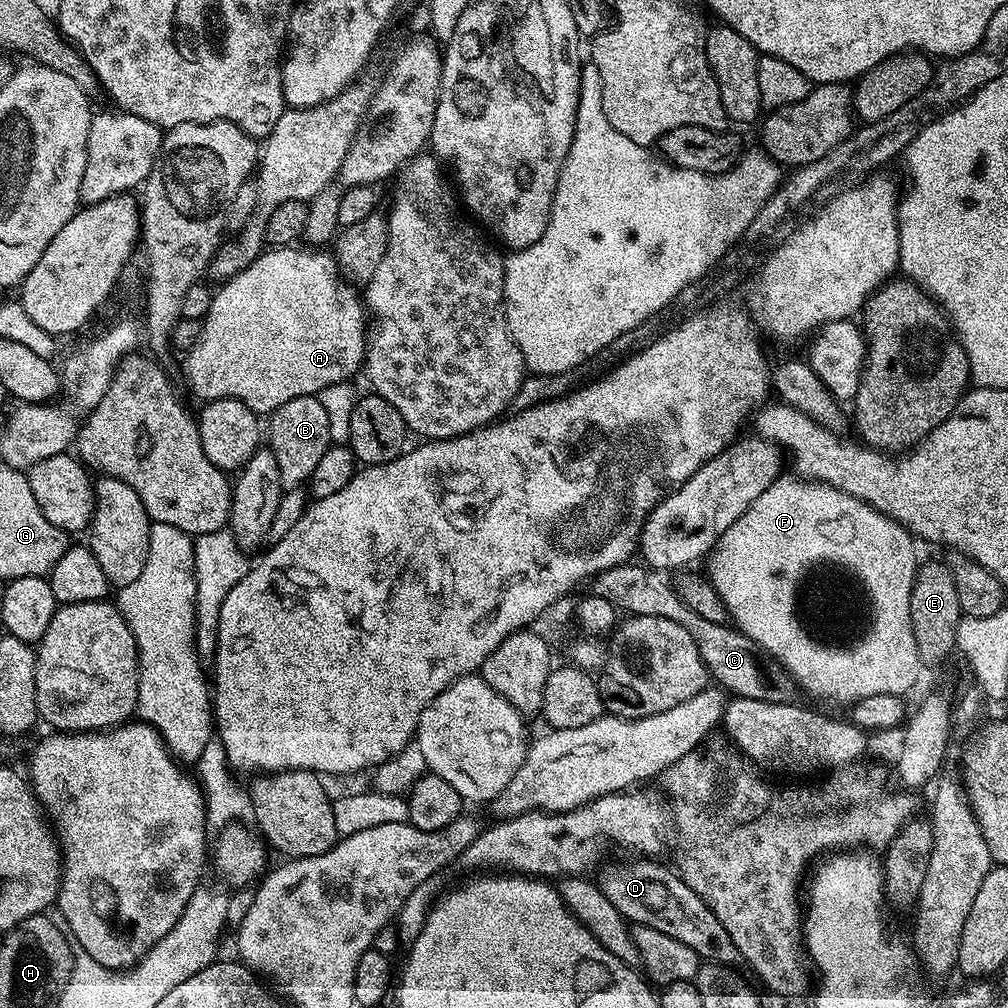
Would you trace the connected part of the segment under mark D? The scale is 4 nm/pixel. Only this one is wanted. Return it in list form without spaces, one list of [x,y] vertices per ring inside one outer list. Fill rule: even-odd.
[[[640,858],[632,863],[636,864],[612,864],[604,873],[599,873],[600,878],[598,876],[602,894],[629,925],[641,924],[650,926],[650,930],[662,930],[662,934],[670,934],[670,938],[678,938],[678,942],[690,946],[701,961],[729,966],[741,963],[738,946],[734,946],[730,934],[726,934],[726,926],[714,918],[714,910],[686,886],[679,874],[654,858]]]

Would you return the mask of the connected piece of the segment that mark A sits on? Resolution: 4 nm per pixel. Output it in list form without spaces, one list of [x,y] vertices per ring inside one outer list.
[[[272,246],[261,252],[259,258],[250,262],[236,276],[227,277],[219,289],[215,289],[208,315],[202,321],[200,341],[183,357],[184,376],[188,379],[188,388],[200,399],[207,402],[214,399],[240,399],[257,414],[271,414],[278,406],[290,402],[290,398],[315,396],[326,386],[351,381],[356,371],[361,371],[366,360],[366,308],[362,296],[355,292],[353,285],[345,280],[336,266],[335,255],[328,250],[317,250],[312,246]]]

